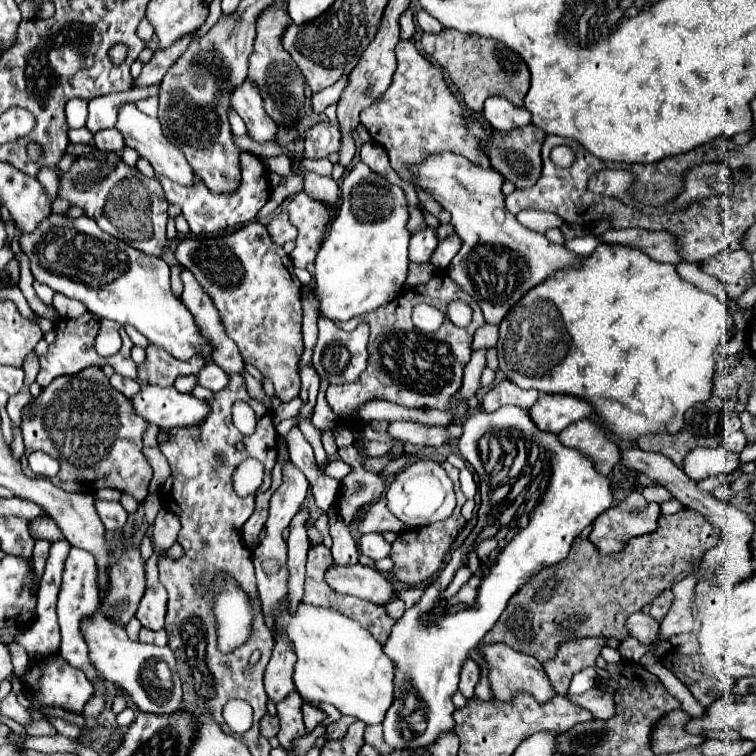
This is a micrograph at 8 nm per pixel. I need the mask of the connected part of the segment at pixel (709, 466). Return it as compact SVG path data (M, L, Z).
M697 448L693 454L687 454L683 472L693 480L703 480L707 476L731 474L739 466L739 456L733 452L717 448Z

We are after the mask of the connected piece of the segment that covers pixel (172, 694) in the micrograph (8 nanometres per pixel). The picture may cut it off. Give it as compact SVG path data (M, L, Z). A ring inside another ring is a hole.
M101 610L91 614L89 618L83 618L81 622L81 634L89 646L89 658L93 666L113 684L119 684L125 694L131 696L135 706L143 712L153 712L153 714L165 714L165 712L175 712L181 710L181 680L177 674L175 666L175 656L169 646L155 646L155 644L141 644L141 642L131 642L125 634L123 626L117 626L111 618L103 616ZM155 662L165 662L171 670L173 676L173 688L159 688L157 686L157 676L153 672Z

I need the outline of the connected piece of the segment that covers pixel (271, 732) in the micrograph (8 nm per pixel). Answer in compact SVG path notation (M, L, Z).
M265 714L261 718L261 724L259 724L259 730L265 738L271 738L279 732L279 718L277 716L271 716L271 714Z

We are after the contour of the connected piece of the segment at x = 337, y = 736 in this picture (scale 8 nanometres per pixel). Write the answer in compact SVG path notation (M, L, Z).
M343 716L339 722L335 722L335 724L327 724L325 740L341 742L341 740L343 740L343 736L345 736L345 732L347 732L347 726L349 726L351 722L355 722L355 718L347 718L347 716Z

